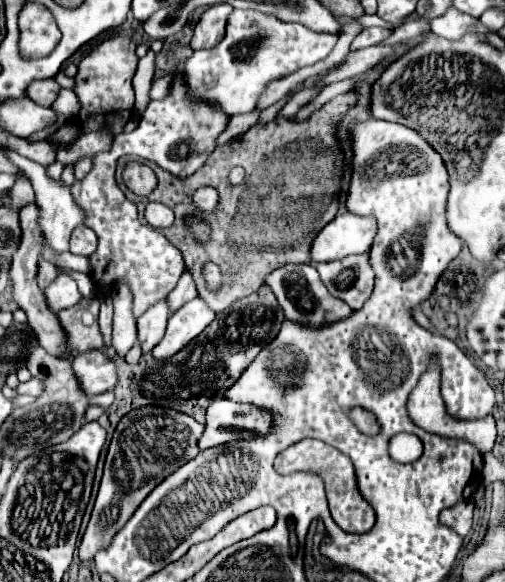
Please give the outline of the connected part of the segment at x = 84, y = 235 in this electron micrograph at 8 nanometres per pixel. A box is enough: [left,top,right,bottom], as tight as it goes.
[70,226,98,256]

